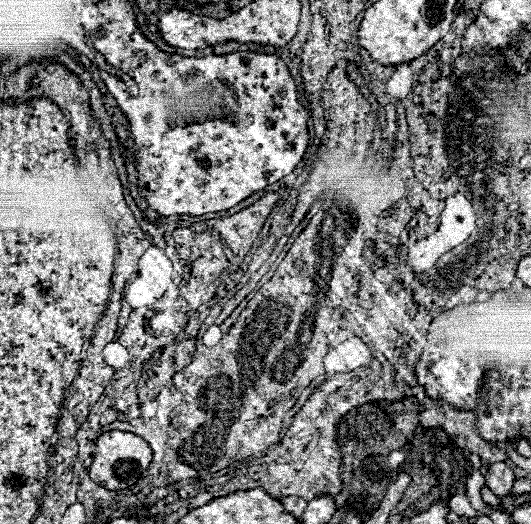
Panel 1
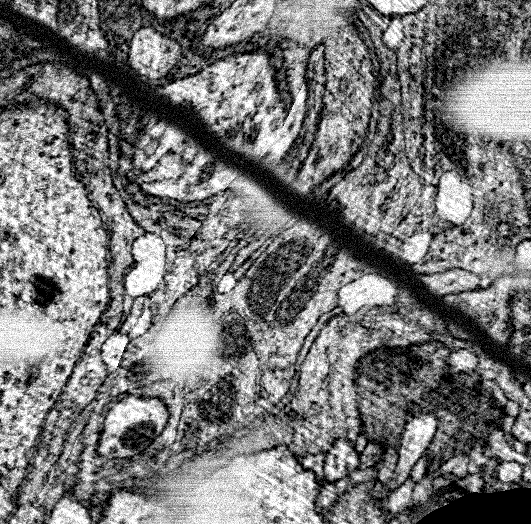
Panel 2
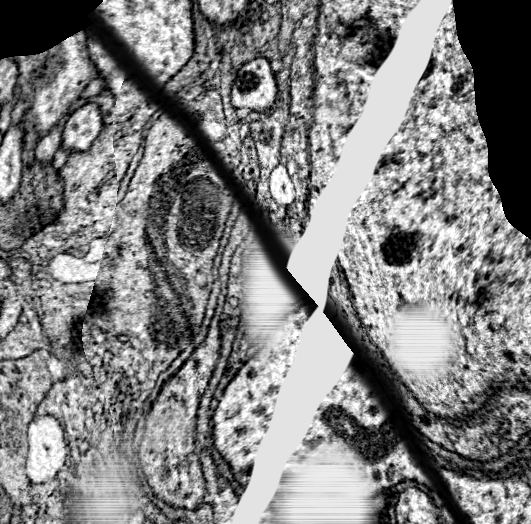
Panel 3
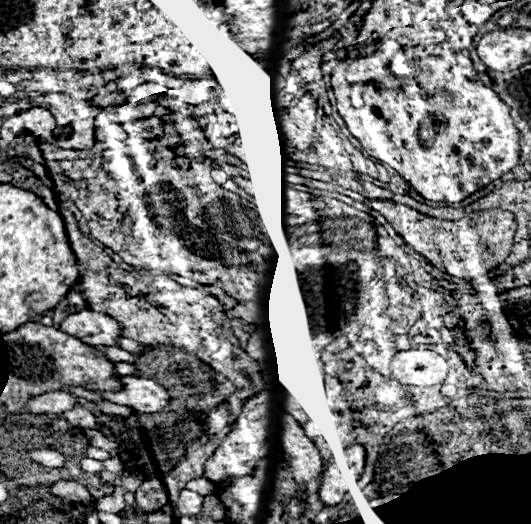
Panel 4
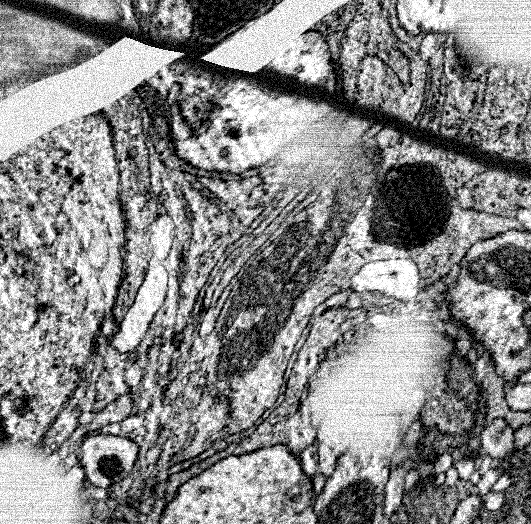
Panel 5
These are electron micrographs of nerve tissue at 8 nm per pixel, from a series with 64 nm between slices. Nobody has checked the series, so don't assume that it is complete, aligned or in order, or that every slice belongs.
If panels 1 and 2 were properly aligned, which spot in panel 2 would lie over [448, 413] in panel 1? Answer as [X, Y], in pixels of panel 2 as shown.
[475, 360]

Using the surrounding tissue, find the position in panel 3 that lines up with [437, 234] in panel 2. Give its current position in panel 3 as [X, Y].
[49, 389]

